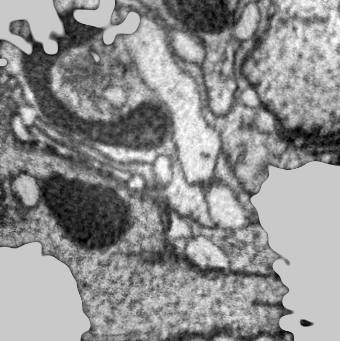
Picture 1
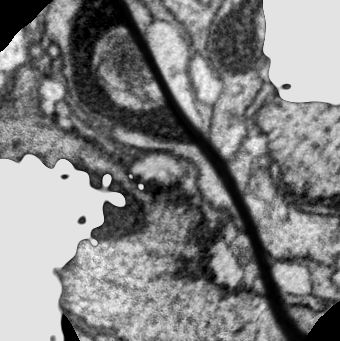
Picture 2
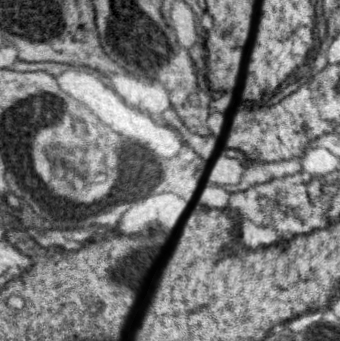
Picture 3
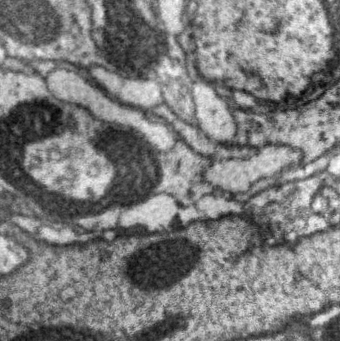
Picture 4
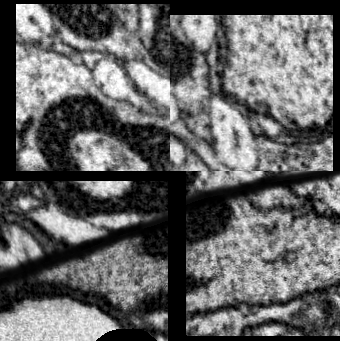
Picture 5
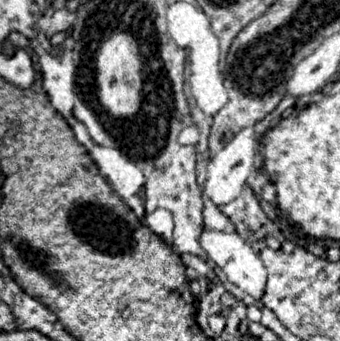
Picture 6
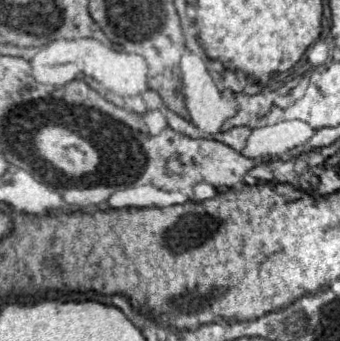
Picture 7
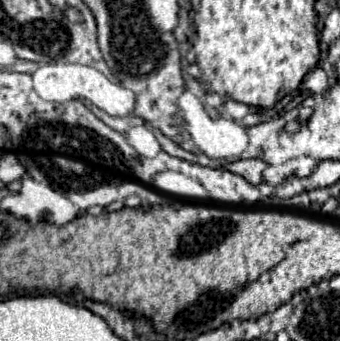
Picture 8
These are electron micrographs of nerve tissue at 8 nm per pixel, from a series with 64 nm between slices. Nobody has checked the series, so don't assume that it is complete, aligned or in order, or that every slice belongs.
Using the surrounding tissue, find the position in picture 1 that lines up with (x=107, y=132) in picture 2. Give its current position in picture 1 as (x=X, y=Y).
(x=85, y=148)

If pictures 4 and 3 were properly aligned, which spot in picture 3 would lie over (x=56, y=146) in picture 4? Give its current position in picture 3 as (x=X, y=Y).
(x=65, y=142)

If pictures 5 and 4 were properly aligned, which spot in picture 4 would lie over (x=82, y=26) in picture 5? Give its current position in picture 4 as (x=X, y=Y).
(x=28, y=35)

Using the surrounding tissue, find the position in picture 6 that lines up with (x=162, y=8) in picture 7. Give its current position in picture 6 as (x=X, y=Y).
(x=279, y=88)

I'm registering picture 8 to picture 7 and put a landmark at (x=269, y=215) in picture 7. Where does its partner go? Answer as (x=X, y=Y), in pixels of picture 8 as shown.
(x=273, y=220)

